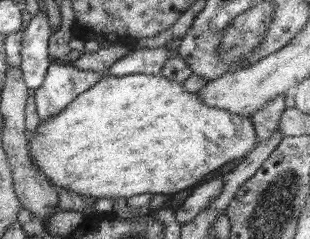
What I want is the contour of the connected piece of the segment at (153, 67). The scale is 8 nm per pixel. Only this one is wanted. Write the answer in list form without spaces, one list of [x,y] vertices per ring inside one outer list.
[[[140,44],[134,51],[129,52],[126,56],[116,60],[110,69],[111,76],[138,75],[161,75],[162,68],[166,60],[174,55],[172,49],[166,46],[149,50],[143,44]]]

